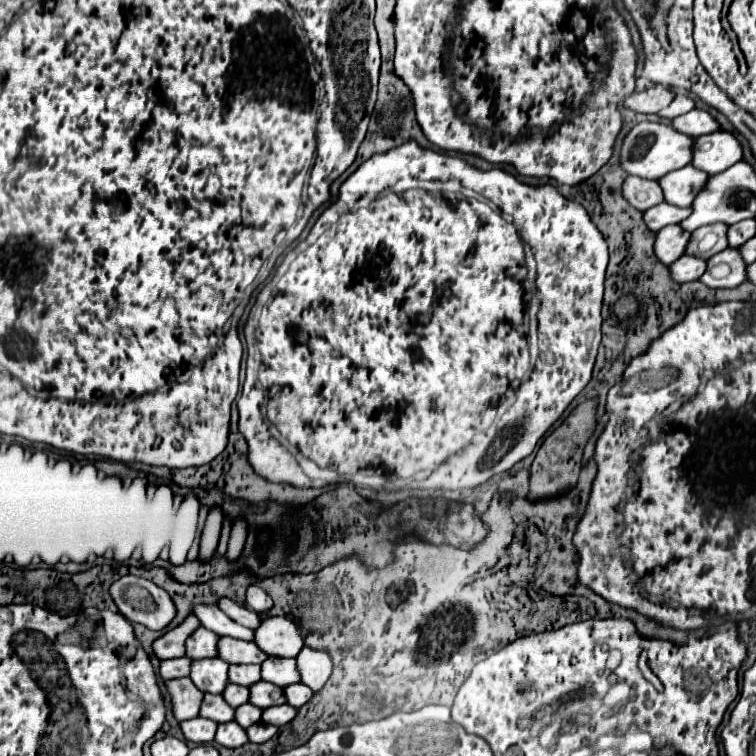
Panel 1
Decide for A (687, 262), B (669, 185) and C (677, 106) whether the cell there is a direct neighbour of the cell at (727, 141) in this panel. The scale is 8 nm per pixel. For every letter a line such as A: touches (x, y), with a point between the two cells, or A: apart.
A: apart
B: touches (699, 169)
C: apart

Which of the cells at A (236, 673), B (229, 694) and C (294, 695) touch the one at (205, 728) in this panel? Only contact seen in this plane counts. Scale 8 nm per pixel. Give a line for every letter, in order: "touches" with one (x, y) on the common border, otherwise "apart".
A: apart
B: apart
C: apart

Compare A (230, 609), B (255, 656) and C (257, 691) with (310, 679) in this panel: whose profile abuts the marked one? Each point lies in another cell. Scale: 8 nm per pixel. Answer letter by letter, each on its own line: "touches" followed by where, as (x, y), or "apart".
A: apart
B: apart
C: apart

